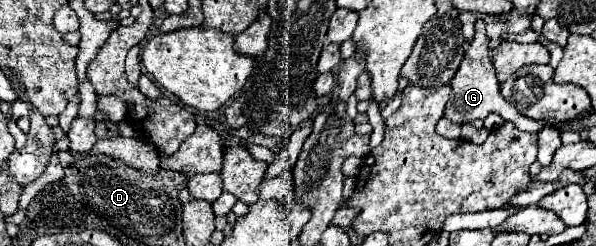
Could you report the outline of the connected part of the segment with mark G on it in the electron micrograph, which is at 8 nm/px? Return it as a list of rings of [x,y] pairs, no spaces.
[[[477,21],[475,23],[475,37],[471,41],[471,47],[467,49],[459,71],[457,71],[457,75],[451,81],[453,93],[451,93],[451,99],[447,103],[445,117],[455,121],[455,123],[471,123],[475,119],[485,119],[489,113],[499,113],[505,121],[517,125],[521,131],[539,131],[539,129],[543,129],[541,121],[527,119],[511,103],[507,103],[501,97],[499,83],[497,83],[497,77],[495,77],[495,71],[493,71],[493,63],[489,59],[489,51],[491,51],[491,47],[489,47],[489,39],[485,35],[485,23]]]

